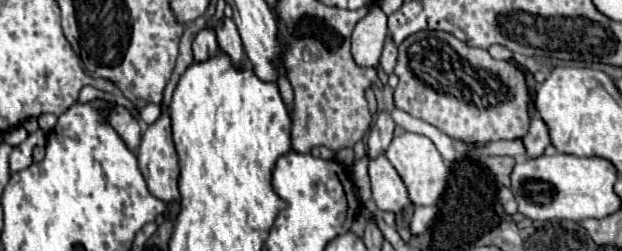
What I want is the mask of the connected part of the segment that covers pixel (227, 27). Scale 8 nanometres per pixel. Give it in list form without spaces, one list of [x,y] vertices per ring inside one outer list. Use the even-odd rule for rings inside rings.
[[[220,18],[216,22],[216,38],[220,44],[220,50],[224,50],[236,66],[244,64],[244,48],[242,48],[242,38],[238,34],[238,28],[232,18]]]

